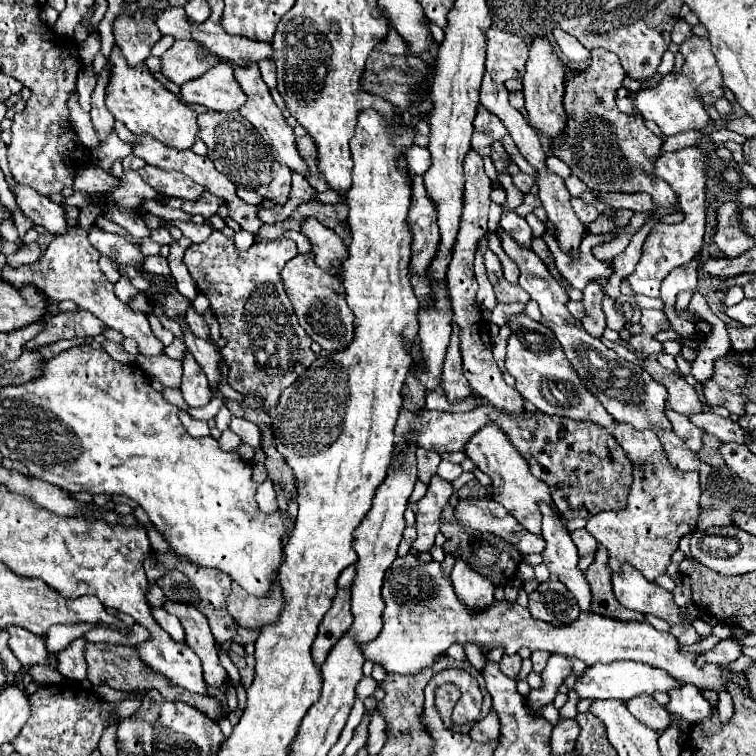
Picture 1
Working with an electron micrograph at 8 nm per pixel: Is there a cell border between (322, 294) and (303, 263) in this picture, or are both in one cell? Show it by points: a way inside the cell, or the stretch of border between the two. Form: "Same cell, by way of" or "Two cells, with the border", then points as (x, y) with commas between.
Same cell, by way of (316, 274)

